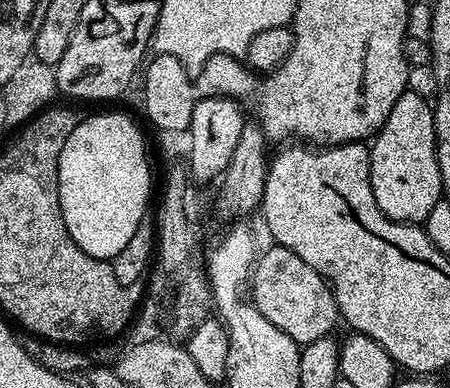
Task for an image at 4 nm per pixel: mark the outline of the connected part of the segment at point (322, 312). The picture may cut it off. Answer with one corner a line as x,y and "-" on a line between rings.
275,243
269,244
269,246
265,253
263,250
257,256
252,266
250,278
251,304
256,306
256,310
263,317
270,319
270,323
274,323
274,327
278,327
278,331
286,331
286,335
290,335
290,339
294,339
296,344
301,347
314,343
314,339
329,336
333,332
332,328
335,327
336,321
338,325
336,300
332,294
332,288
328,286
322,275
318,275
318,271
314,271
314,267
302,263
302,259
298,259
298,255
294,255
294,251

